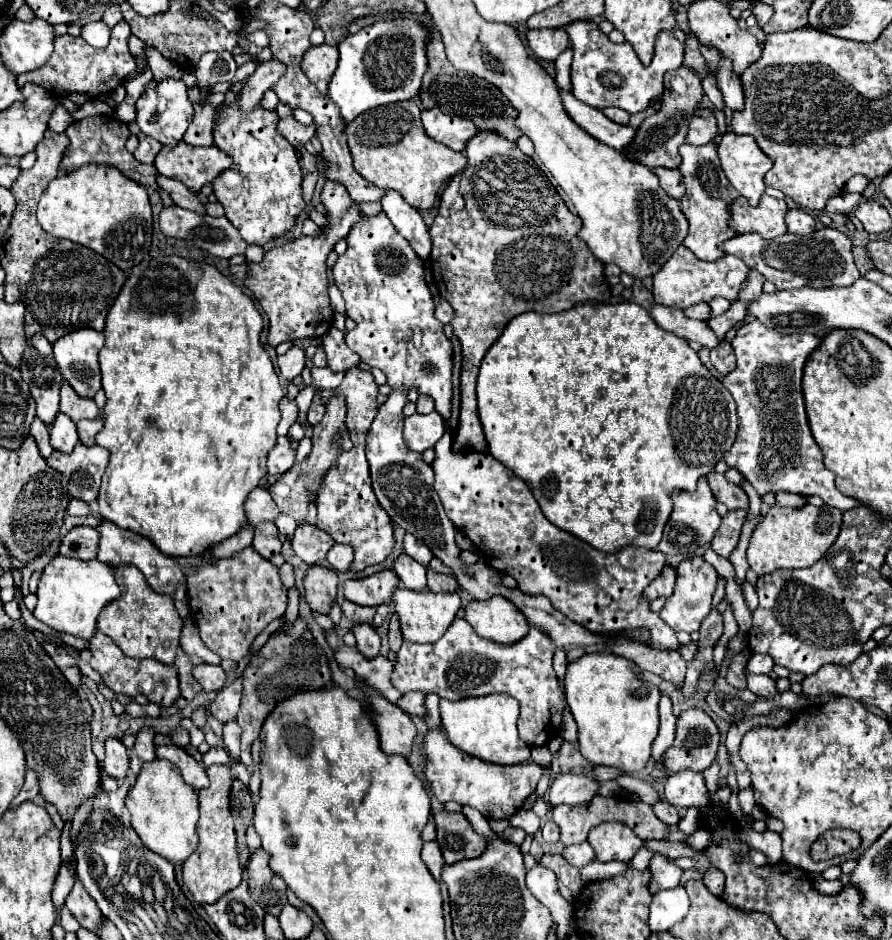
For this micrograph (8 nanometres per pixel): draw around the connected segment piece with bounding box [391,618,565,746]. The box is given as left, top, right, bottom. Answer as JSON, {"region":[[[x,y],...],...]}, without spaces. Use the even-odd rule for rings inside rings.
{"region":[[[455,618],[441,640],[433,644],[411,644],[405,640],[397,652],[391,682],[401,694],[421,690],[425,694],[435,692],[449,700],[507,692],[521,704],[519,736],[529,746],[543,746],[561,732],[563,724],[565,696],[553,670],[553,652],[551,640],[535,626],[531,626],[529,634],[517,644],[503,646],[477,636],[465,618]],[[551,728],[553,736],[549,736]]]}

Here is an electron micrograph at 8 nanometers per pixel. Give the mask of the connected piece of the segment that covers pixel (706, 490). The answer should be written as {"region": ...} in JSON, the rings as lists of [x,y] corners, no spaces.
{"region":[[[705,478],[699,480],[699,486],[695,492],[673,492],[673,512],[669,516],[669,522],[665,526],[665,534],[663,538],[669,538],[669,540],[675,540],[671,544],[671,550],[669,550],[669,556],[677,556],[681,554],[683,558],[687,558],[687,542],[685,538],[681,538],[679,542],[679,536],[687,536],[685,532],[691,528],[693,532],[703,532],[703,540],[699,538],[699,546],[709,546],[713,534],[717,532],[719,524],[721,524],[721,516],[717,514],[715,510],[717,506],[717,500],[707,484]]]}

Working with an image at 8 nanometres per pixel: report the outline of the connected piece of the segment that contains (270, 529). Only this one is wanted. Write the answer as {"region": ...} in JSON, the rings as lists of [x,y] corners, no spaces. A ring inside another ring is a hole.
{"region":[[[263,522],[263,524],[257,524],[255,526],[253,548],[263,558],[271,558],[273,554],[281,554],[281,540],[279,540],[277,526],[273,522]]]}

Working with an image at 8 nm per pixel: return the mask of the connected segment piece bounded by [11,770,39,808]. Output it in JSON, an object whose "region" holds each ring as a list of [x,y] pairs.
{"region":[[[27,770],[25,772],[25,784],[21,788],[21,792],[15,796],[15,800],[11,802],[11,808],[19,806],[25,800],[39,800],[39,784],[37,784],[37,774]]]}

